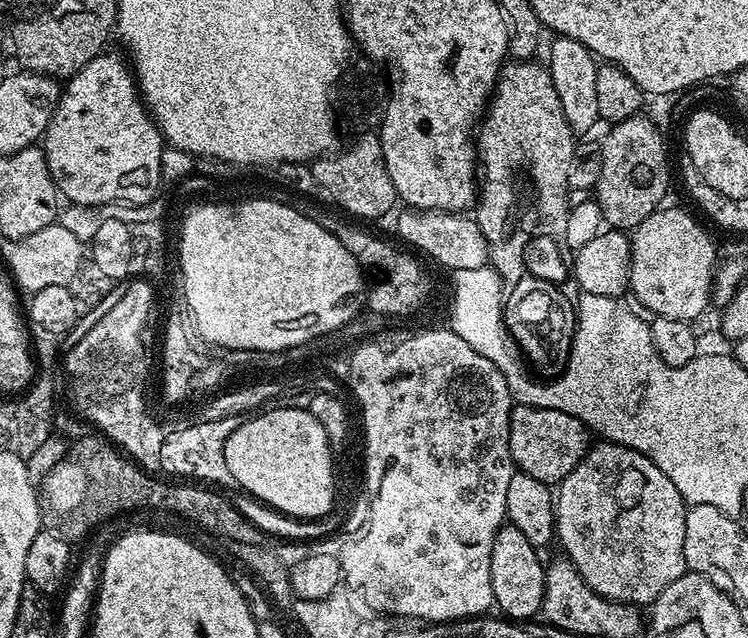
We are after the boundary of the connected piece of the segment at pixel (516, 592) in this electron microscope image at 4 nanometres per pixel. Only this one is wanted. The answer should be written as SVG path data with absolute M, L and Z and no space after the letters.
M511 522L505 523L494 538L494 550L490 554L490 582L492 583L492 599L495 607L501 608L503 615L513 622L528 622L532 616L544 607L544 569L545 561L540 561L541 553L536 549L522 530L518 530Z

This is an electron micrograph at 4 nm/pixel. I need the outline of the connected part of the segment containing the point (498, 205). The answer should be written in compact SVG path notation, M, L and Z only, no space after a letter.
M531 59L505 63L500 70L500 78L486 105L486 111L478 125L478 164L482 169L482 187L478 192L478 203L474 208L476 225L482 230L488 244L504 244L504 240L520 240L520 236L536 236L536 232L560 232L566 228L570 209L568 202L568 179L572 176L572 159L576 156L577 133L573 132L570 122L566 122L566 114L562 110L562 102L558 100L558 90L554 88L552 76L543 63L536 64Z

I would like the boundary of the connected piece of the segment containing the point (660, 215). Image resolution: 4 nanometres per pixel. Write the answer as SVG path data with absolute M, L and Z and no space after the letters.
M661 206L656 209L654 214L650 214L650 218L646 218L638 225L631 233L632 246L632 261L629 268L628 287L631 295L636 295L636 300L644 308L649 308L652 311L653 317L661 316L662 318L674 318L675 320L687 320L689 322L696 322L696 319L703 314L707 308L710 308L710 301L712 299L712 277L716 275L718 267L718 259L716 260L716 244L712 241L712 236L691 216L688 212L683 212L680 208L668 208L669 206Z

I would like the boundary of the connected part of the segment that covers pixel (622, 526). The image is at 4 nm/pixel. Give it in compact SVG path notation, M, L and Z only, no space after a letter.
M601 439L599 443L593 443L578 464L558 484L558 491L554 496L556 536L558 537L558 542L560 540L565 550L563 552L565 557L578 570L579 576L599 596L605 600L613 600L616 603L629 603L637 606L648 604L647 606L650 606L661 596L662 591L666 590L666 587L684 576L688 570L684 556L684 541L686 539L686 514L688 513L689 505L682 498L682 494L678 494L678 486L674 486L674 482L670 482L670 478L666 478L666 474L662 474L662 470L658 470L658 466L654 466L654 462L650 462L650 458L646 458L646 454L642 454L630 446L615 444L613 440Z

